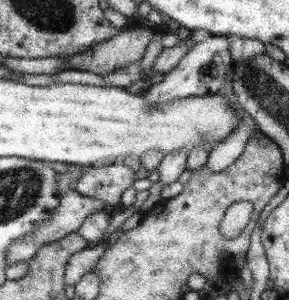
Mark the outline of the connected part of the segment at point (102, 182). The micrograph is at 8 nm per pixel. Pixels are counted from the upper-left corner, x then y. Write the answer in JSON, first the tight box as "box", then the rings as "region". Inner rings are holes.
{"box":[74,162,135,205],"region":[[[121,162],[101,164],[88,168],[87,173],[74,184],[74,191],[97,198],[107,205],[114,205],[122,200],[124,192],[135,184],[135,172]]]}

